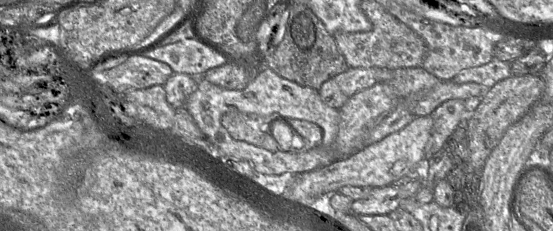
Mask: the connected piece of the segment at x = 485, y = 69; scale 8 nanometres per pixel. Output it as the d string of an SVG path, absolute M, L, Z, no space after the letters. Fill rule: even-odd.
M494 57L484 65L461 70L452 80L456 83L475 82L486 88L491 88L511 75L510 62L501 61Z

